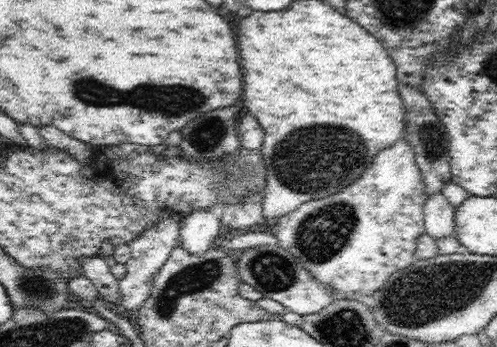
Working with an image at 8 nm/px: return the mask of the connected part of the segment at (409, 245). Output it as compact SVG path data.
M403 134L402 139L396 144L380 151L377 158L372 161L372 165L370 165L370 167L368 167L368 169L366 169L366 171L364 171L364 173L362 173L350 187L344 187L332 195L323 197L324 199L312 199L312 201L302 203L302 206L298 207L293 213L284 215L273 222L272 234L278 239L279 245L286 249L286 251L289 251L308 270L308 272L310 272L312 278L316 278L316 282L322 282L322 284L330 286L330 288L333 289L333 293L337 295L337 299L360 300L361 297L370 297L374 291L378 291L378 289L382 288L394 273L401 271L400 269L410 267L412 262L416 259L414 255L416 251L416 241L418 241L419 236L425 234L423 208L429 197L429 195L424 192L426 187L420 169L415 161L414 148L406 142L405 134Z

